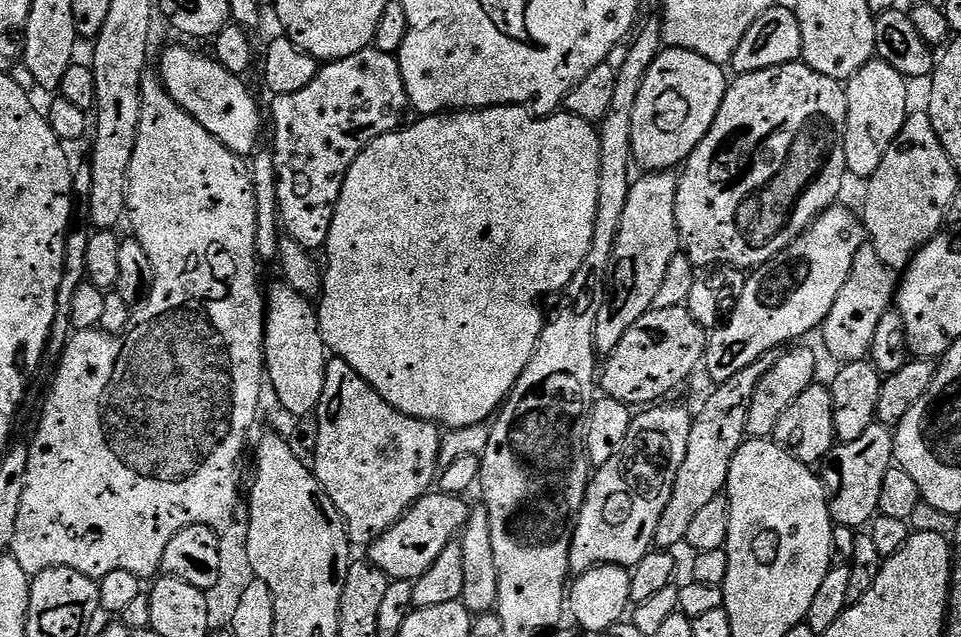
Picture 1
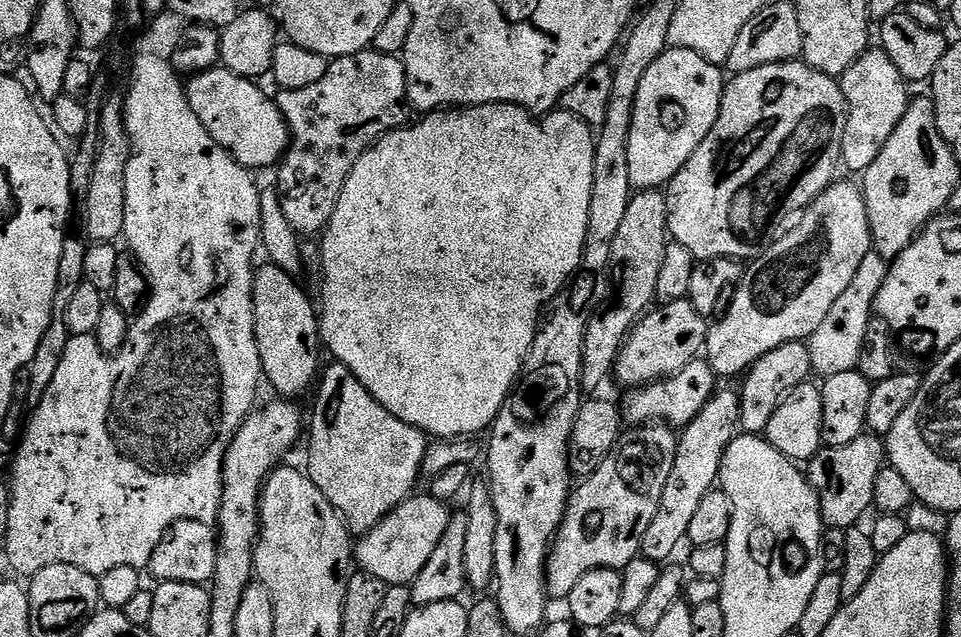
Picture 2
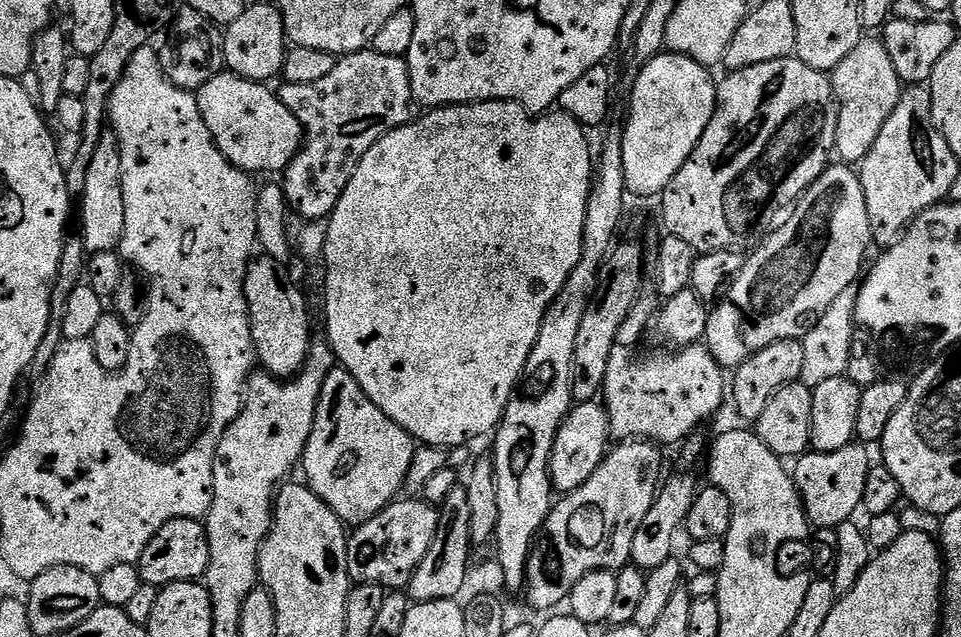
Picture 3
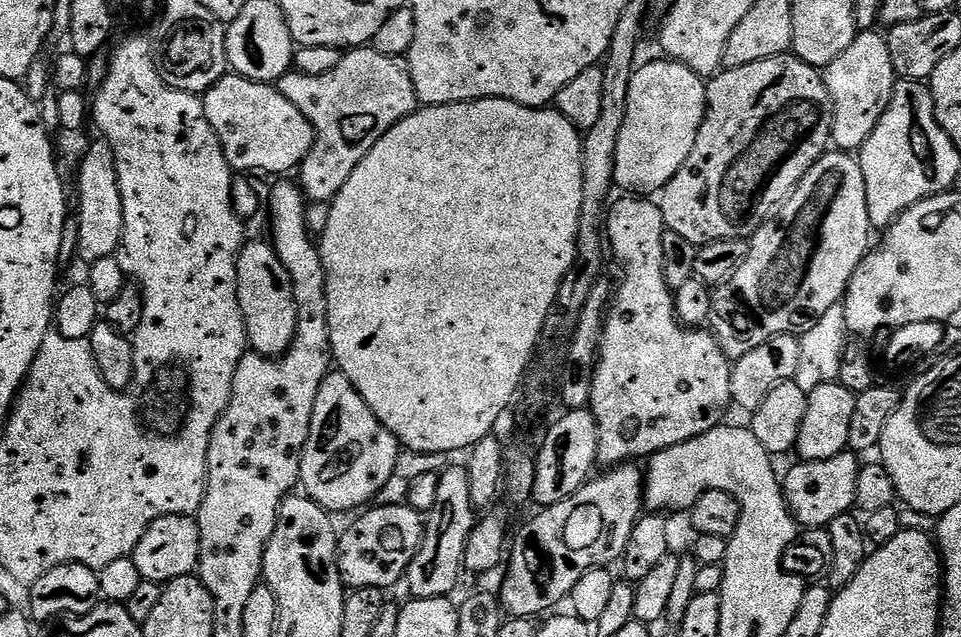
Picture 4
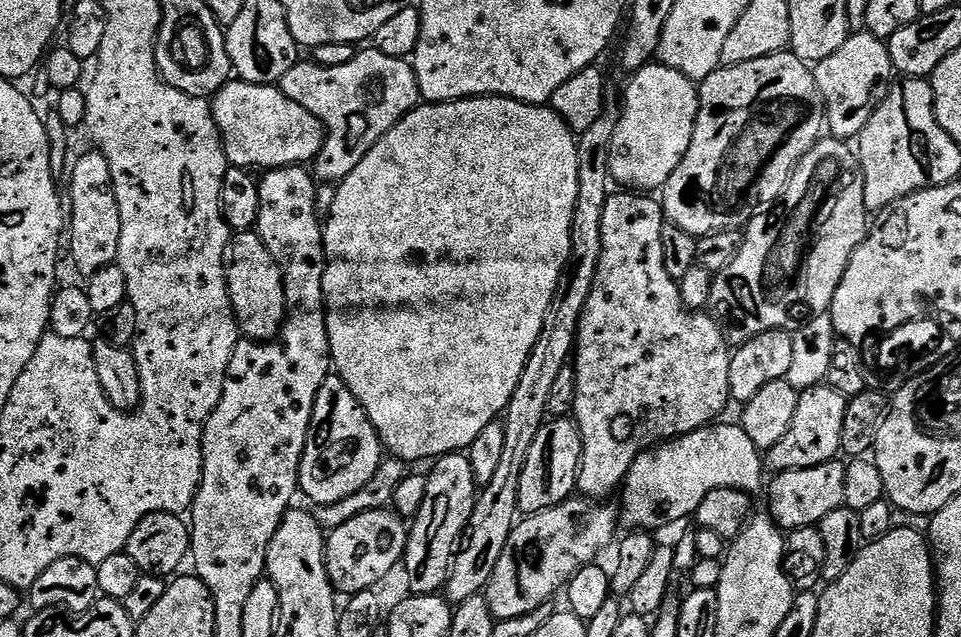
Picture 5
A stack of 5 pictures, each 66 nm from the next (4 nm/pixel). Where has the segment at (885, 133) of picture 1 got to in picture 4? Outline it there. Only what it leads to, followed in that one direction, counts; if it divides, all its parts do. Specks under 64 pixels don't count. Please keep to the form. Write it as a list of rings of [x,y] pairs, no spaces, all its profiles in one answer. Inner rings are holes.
[[[864,30],[822,70],[824,85],[832,99],[832,144],[839,151],[855,153],[870,138],[896,89],[898,79],[890,62],[888,41],[879,31]]]

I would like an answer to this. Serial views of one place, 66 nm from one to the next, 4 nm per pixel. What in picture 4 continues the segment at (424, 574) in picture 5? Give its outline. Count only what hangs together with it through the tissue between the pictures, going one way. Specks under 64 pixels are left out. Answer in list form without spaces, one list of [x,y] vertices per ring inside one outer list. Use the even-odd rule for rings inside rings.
[[[467,467],[443,469],[438,484],[438,499],[426,514],[424,537],[420,543],[418,554],[414,554],[414,562],[410,562],[406,585],[417,600],[422,598],[451,597],[456,583],[460,580],[460,572],[464,568],[464,547],[478,519],[477,509],[470,502],[470,478]]]

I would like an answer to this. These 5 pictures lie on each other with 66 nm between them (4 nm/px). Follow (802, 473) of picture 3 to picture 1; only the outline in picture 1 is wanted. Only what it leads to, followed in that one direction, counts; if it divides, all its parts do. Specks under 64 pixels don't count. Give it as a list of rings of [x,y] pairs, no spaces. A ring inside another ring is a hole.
[[[879,422],[872,424],[854,442],[837,443],[822,461],[822,479],[828,495],[828,509],[833,525],[841,524],[853,530],[869,523],[879,513],[882,498],[882,482],[886,479],[886,470],[894,467],[893,429]]]

